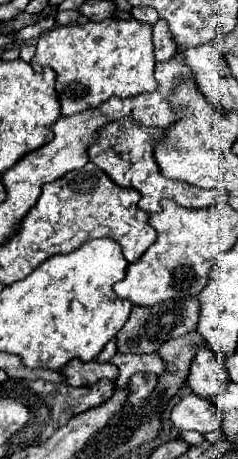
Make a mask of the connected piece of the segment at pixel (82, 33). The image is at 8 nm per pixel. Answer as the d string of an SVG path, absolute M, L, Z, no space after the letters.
M102 20L86 22L82 26L56 26L40 36L32 64L50 66L56 72L56 94L62 116L98 108L110 96L130 98L156 90L152 24L142 24L138 20Z

